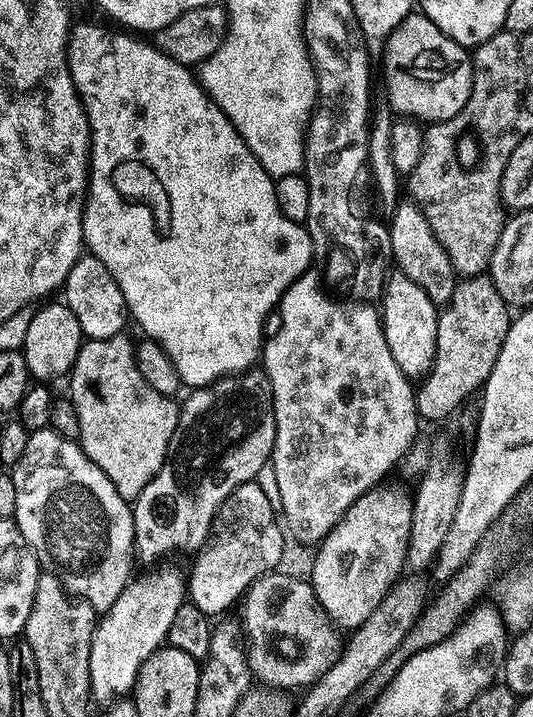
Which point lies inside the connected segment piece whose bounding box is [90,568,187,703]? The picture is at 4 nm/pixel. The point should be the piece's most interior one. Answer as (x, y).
(138, 623)

